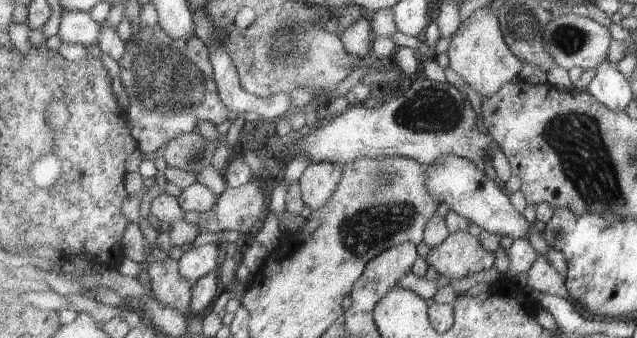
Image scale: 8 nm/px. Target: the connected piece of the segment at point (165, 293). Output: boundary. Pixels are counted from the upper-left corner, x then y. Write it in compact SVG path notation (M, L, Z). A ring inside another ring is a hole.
M155 260L147 273L150 275L151 294L159 299L159 302L183 314L189 314L194 284L181 274L179 260Z

